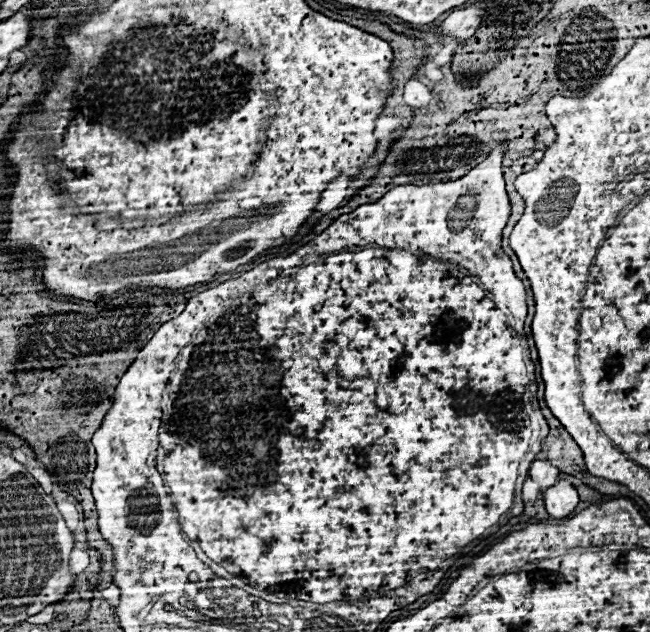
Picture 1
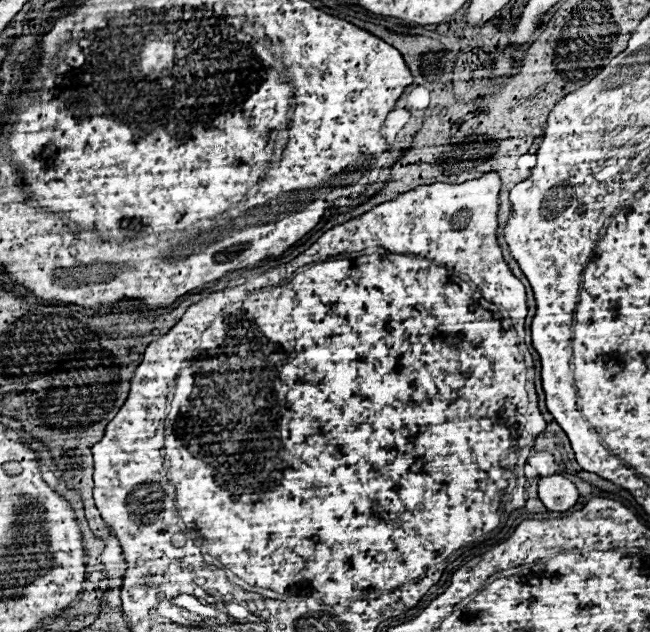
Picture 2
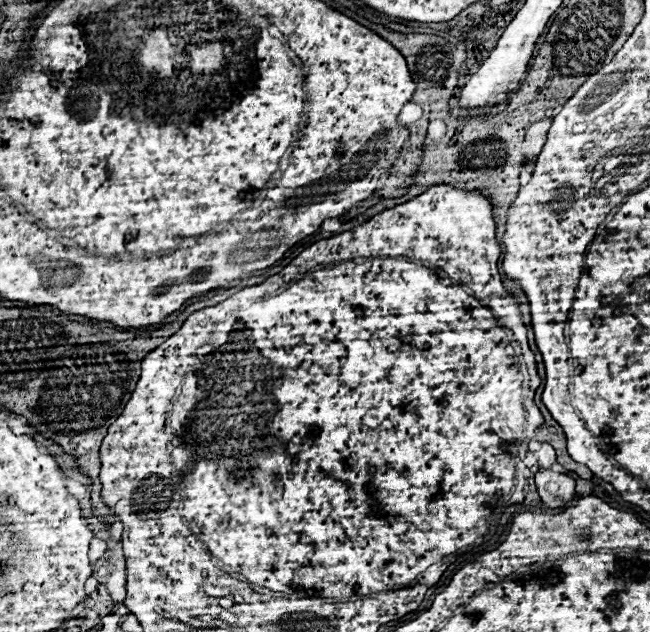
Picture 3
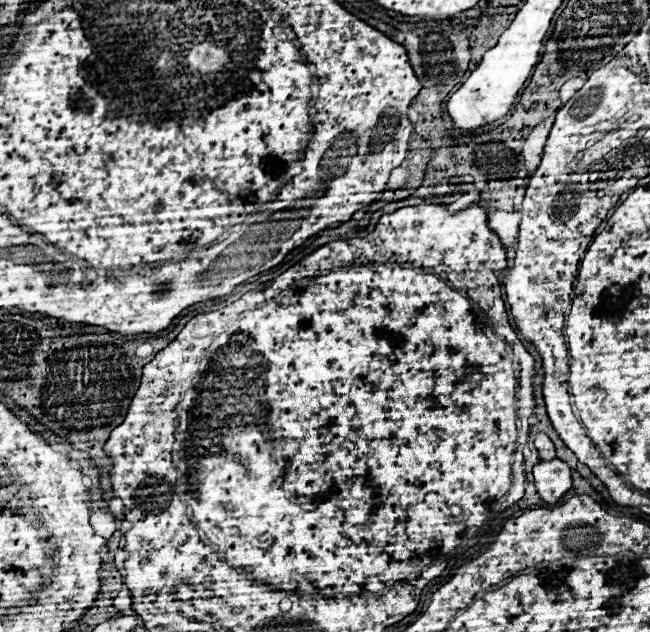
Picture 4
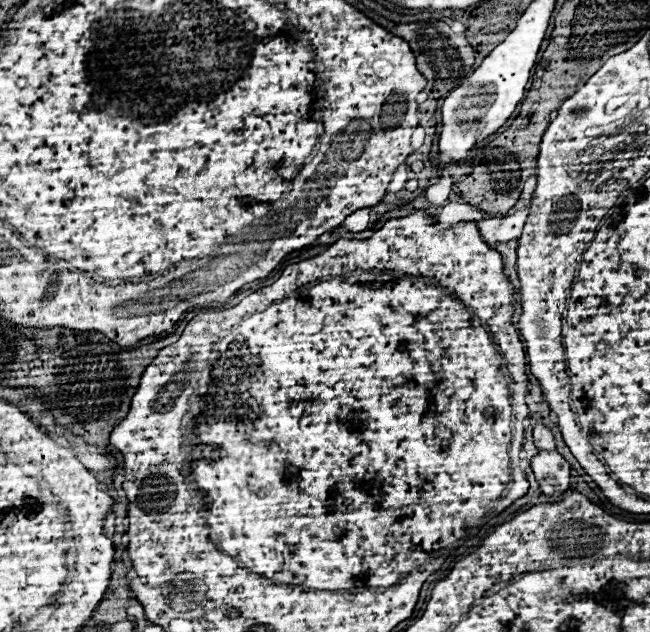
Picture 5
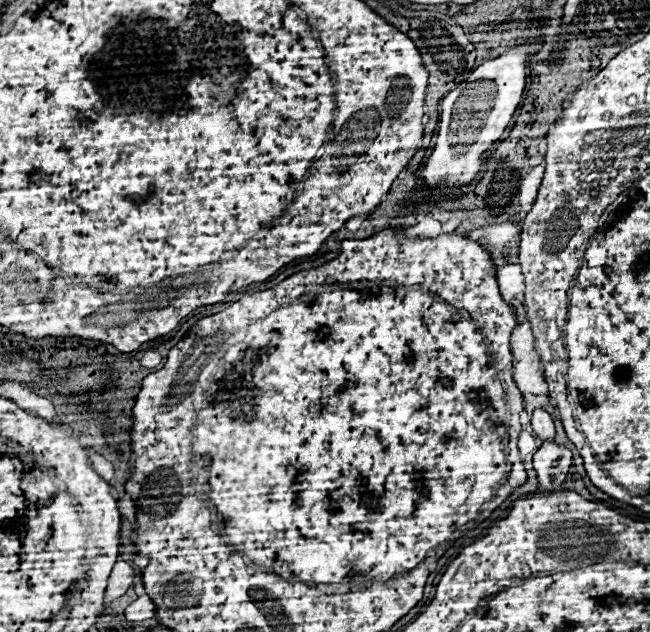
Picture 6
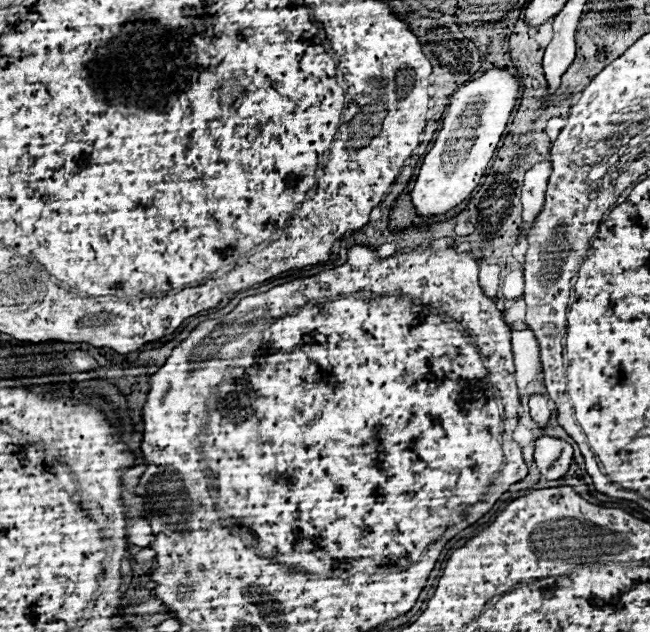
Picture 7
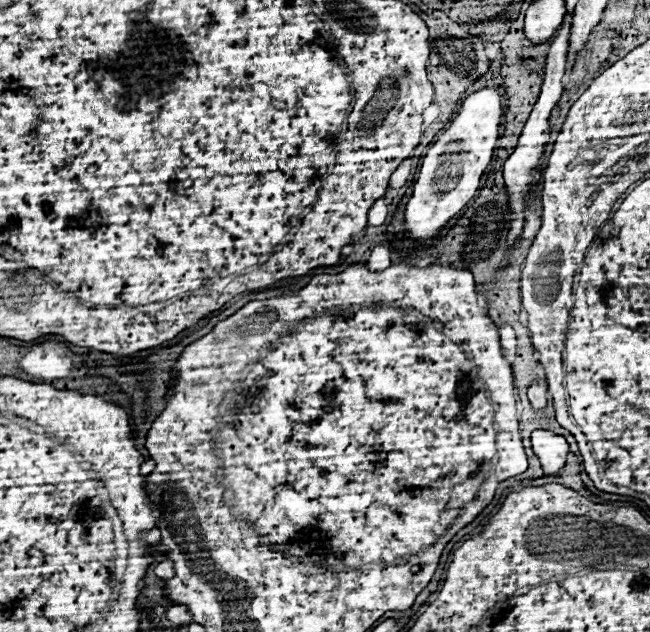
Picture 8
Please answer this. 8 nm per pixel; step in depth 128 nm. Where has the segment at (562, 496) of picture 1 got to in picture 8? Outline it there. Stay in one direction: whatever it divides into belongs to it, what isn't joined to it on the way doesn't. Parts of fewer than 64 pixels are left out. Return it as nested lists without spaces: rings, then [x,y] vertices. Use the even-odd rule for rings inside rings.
[[[534,430],[532,432],[532,450],[542,464],[542,470],[548,476],[556,476],[556,472],[560,472],[564,468],[566,456],[570,452],[564,436],[558,436],[550,430]]]

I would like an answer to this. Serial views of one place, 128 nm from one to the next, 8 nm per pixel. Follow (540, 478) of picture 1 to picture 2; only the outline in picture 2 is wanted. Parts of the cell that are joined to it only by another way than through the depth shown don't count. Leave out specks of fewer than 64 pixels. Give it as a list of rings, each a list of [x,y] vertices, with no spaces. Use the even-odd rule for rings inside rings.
[[[537,452],[528,460],[530,466],[534,466],[538,470],[538,474],[544,478],[544,476],[552,476],[556,472],[556,466],[554,457],[548,452]]]

